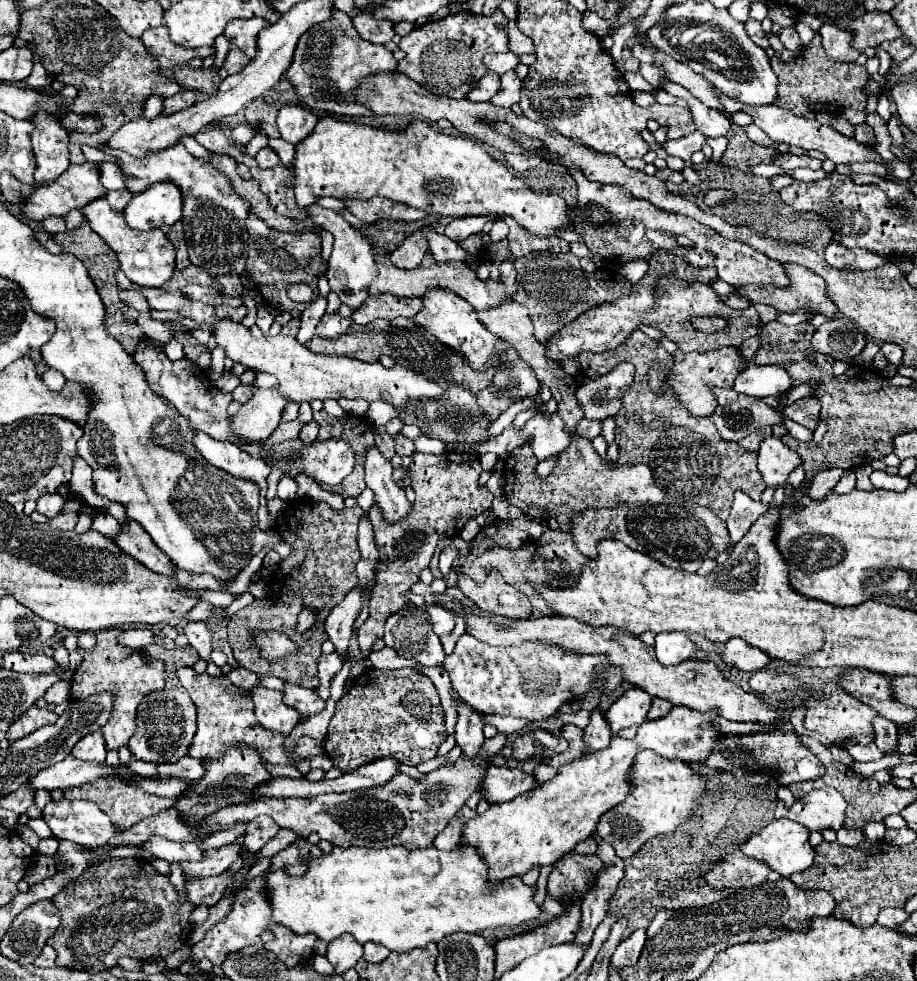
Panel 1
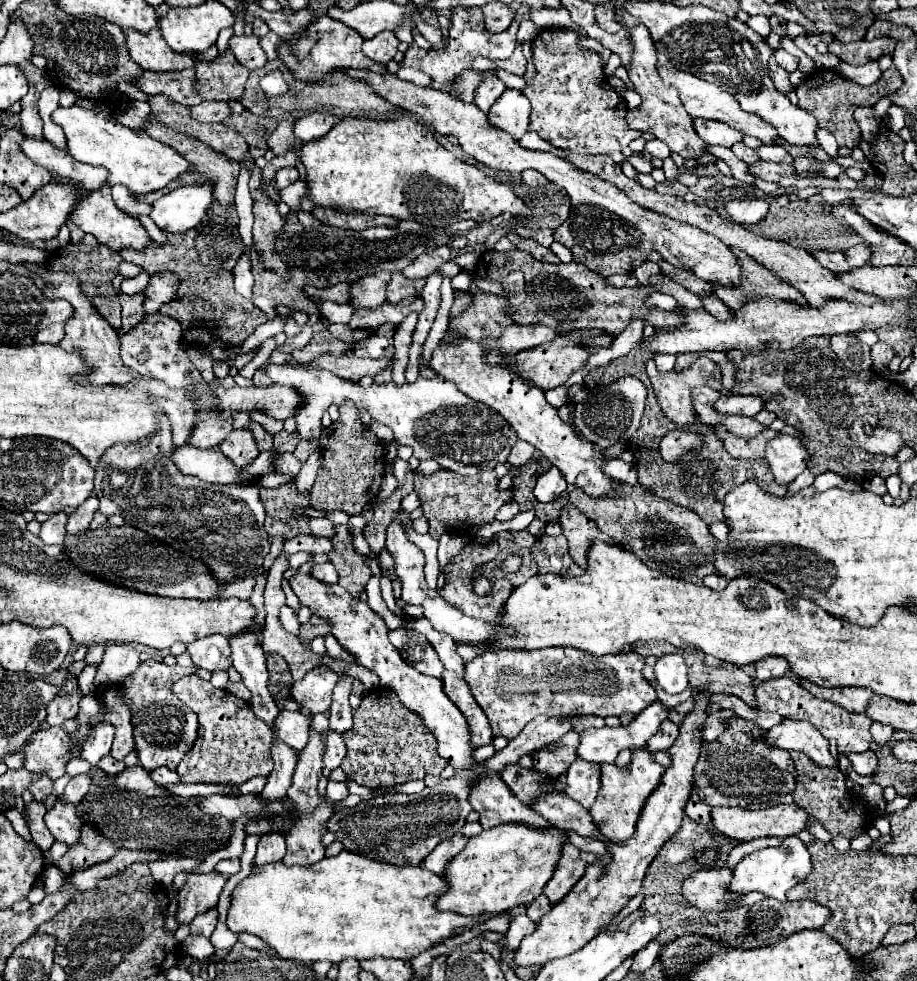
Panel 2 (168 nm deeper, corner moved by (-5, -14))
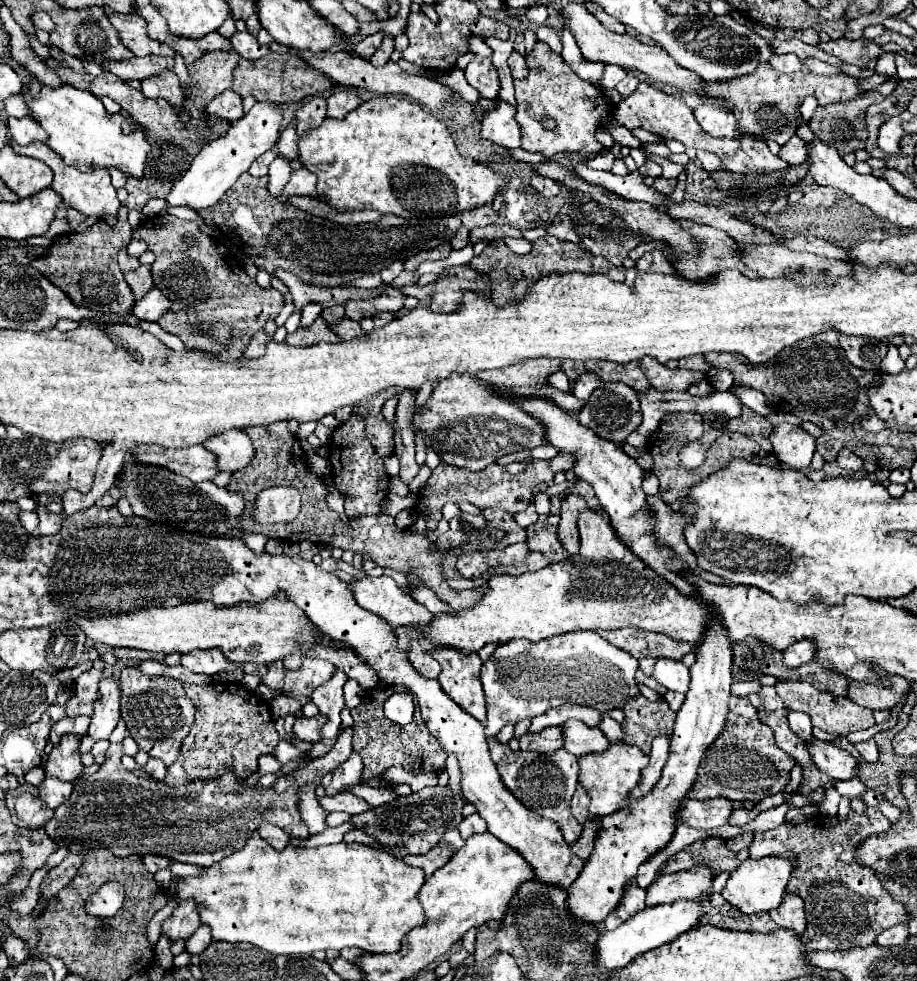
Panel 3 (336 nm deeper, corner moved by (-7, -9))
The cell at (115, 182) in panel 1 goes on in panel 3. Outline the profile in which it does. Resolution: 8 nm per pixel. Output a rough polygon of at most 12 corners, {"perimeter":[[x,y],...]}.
{"perimeter":[[8,117],[8,133],[18,145],[44,141],[32,117]]}

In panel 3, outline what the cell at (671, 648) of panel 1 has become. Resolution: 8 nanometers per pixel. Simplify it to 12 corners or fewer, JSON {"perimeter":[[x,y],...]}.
{"perimeter":[[658,659],[652,675],[670,691],[686,693],[690,671],[680,661]]}

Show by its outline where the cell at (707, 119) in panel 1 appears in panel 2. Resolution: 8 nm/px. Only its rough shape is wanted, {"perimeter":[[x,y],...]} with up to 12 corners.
{"perimeter":[[694,118],[706,144],[732,148],[742,134],[716,120]]}

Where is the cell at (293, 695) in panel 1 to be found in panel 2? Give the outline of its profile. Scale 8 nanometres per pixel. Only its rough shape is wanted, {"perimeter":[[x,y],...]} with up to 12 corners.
{"perimeter":[[338,732],[322,734],[324,768],[338,768],[346,746]]}

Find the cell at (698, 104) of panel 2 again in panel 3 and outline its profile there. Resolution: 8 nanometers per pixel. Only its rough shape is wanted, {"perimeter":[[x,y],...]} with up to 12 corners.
{"perimeter":[[580,3],[558,13],[588,61],[636,67],[676,85],[690,109],[704,99],[700,77],[660,45],[604,29]]}

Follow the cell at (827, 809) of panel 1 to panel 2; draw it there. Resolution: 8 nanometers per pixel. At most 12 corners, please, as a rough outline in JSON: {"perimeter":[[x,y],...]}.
{"perimeter":[[796,804],[764,810],[712,808],[714,826],[738,840],[808,830]]}

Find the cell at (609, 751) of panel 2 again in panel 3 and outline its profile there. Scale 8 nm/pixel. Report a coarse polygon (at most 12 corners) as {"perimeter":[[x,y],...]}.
{"perimeter":[[576,719],[560,731],[564,749],[576,757],[604,751],[600,729]]}

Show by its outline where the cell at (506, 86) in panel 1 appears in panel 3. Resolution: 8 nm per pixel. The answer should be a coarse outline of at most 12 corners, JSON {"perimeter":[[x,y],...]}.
{"perimeter":[[504,101],[482,121],[482,139],[520,147],[516,109]]}

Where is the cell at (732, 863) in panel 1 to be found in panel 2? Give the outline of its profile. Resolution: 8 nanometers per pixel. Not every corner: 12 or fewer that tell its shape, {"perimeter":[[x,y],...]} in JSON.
{"perimeter":[[732,870],[694,872],[682,884],[686,900],[724,912],[744,894],[730,890]]}

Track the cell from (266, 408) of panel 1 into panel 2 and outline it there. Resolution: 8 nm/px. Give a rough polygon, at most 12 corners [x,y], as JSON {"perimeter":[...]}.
{"perimeter":[[232,430],[220,450],[240,468],[258,454],[250,430]]}

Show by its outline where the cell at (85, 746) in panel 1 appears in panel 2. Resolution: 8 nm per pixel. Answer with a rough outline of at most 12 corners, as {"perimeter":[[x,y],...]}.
{"perimeter":[[106,722],[92,726],[92,736],[80,758],[96,766],[110,754],[114,728]]}

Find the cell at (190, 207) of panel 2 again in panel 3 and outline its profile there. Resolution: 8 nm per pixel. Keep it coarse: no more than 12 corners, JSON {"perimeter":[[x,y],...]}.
{"perimeter":[[256,101],[200,149],[166,203],[216,205],[276,145],[282,107]]}

